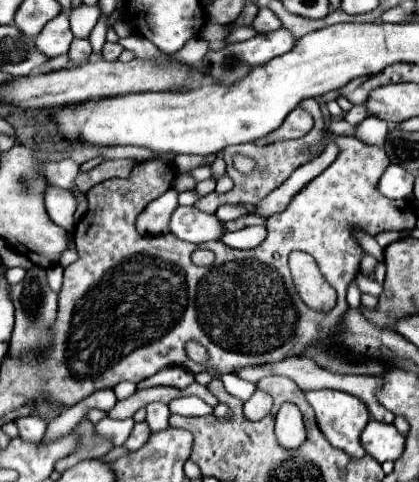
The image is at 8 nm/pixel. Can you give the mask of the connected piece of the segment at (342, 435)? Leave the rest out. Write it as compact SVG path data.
M332 389L308 391L306 399L312 405L312 409L316 411L316 423L332 447L348 453L350 457L364 457L366 455L366 451L360 445L360 433L362 433L364 425L368 423L370 415L368 415L366 405L360 399L356 399L348 393L342 393L342 391L332 391Z

